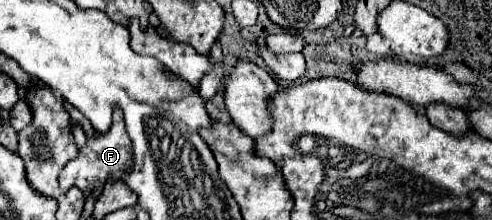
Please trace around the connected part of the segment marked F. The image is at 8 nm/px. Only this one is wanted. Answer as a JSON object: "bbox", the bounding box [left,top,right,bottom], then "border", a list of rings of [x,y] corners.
{"bbox":[59,110,133,198],"border":[[[113,110],[113,128],[107,130],[105,134],[95,134],[93,138],[87,138],[87,142],[79,150],[77,158],[69,160],[65,164],[65,168],[61,170],[61,174],[59,174],[61,190],[69,190],[71,186],[77,186],[79,190],[83,190],[85,198],[89,198],[89,194],[93,198],[99,198],[99,194],[109,178],[123,180],[123,176],[131,170],[131,156],[133,156],[133,146],[127,136],[127,130],[125,130],[123,114],[121,114],[121,110]]]}

